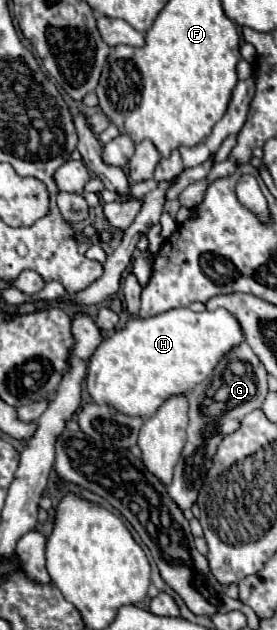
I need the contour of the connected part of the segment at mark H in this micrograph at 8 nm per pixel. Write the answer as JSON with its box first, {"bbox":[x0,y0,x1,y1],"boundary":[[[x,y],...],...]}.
{"bbox":[87,309,243,419],"boundary":[[[171,309],[149,319],[135,319],[97,347],[89,365],[87,391],[99,405],[111,405],[117,413],[147,419],[169,397],[191,393],[243,341],[241,325],[227,309],[203,313]]]}

